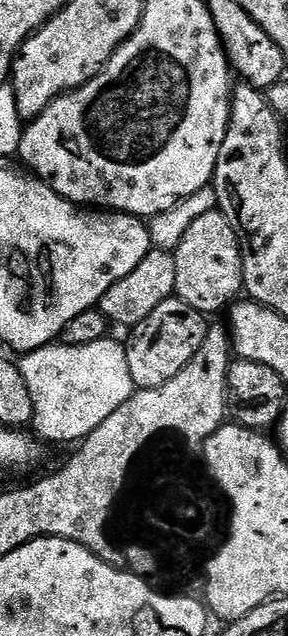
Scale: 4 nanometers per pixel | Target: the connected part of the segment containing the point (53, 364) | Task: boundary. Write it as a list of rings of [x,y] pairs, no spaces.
[[[113,337],[92,341],[92,345],[51,345],[28,351],[21,356],[18,368],[24,377],[24,385],[28,385],[28,397],[32,397],[33,430],[39,440],[47,439],[50,443],[77,444],[85,440],[97,427],[104,425],[104,421],[108,421],[108,417],[112,417],[112,413],[116,413],[116,409],[120,409],[136,390],[128,369],[125,346],[121,342],[118,344]]]

